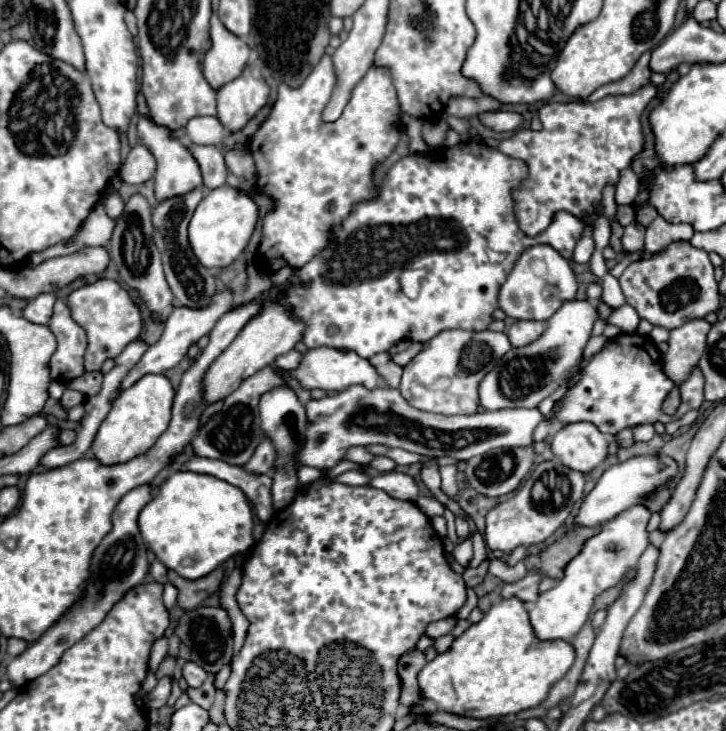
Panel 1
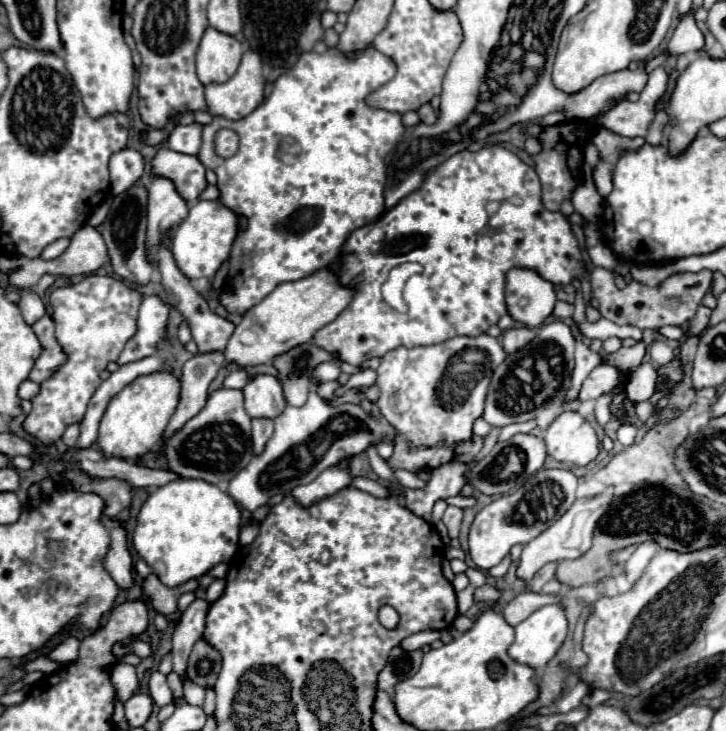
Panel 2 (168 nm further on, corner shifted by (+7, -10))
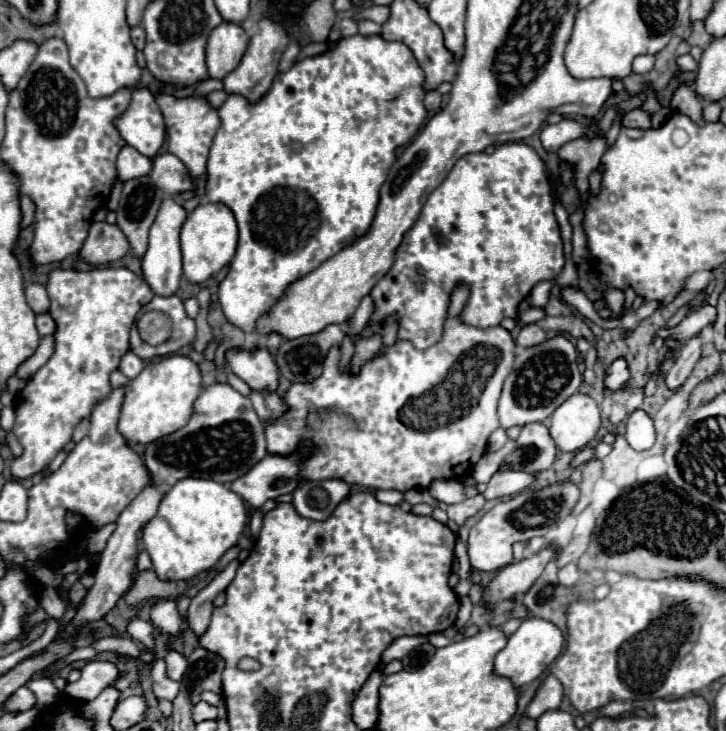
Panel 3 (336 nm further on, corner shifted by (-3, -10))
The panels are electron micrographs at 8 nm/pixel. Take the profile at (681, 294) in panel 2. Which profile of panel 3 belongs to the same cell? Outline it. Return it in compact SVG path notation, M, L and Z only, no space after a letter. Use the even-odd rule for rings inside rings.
M605 287L605 303L613 309L613 313L621 313L623 305L625 305L625 295L621 289L615 287Z

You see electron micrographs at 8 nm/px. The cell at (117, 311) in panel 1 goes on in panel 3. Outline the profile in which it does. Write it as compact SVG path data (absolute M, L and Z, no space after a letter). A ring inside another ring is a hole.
M105 267L91 271L53 271L49 275L47 293L51 299L51 317L57 323L55 353L27 383L15 399L15 427L13 435L23 445L23 455L11 463L11 479L25 479L47 469L53 457L71 441L75 425L89 417L97 399L111 391L109 375L119 367L119 359L129 351L129 331L143 305L153 299L151 287L125 267Z

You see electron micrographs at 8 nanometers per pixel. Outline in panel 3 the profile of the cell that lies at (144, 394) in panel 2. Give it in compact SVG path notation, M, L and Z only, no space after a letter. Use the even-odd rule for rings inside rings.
M169 355L161 361L149 363L125 389L125 401L121 407L117 429L131 445L147 445L155 439L171 435L187 425L199 391L201 373L189 357Z

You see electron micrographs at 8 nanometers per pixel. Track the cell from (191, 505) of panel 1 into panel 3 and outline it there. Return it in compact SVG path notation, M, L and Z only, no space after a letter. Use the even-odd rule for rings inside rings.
M187 477L163 495L157 515L143 531L143 543L159 579L181 581L211 569L219 557L237 545L245 523L245 503L231 487L215 483L213 479Z

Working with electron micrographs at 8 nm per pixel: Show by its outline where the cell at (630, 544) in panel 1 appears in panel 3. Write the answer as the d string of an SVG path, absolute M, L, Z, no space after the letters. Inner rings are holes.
M527 617L521 627L509 637L509 643L495 657L495 673L513 681L515 687L523 687L537 679L561 653L565 637L555 623L547 623L547 619L531 619Z

